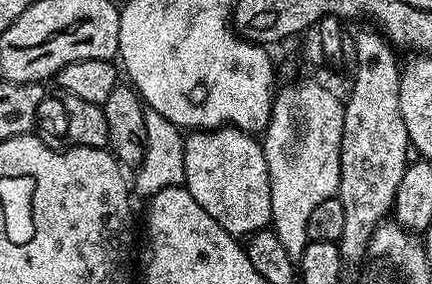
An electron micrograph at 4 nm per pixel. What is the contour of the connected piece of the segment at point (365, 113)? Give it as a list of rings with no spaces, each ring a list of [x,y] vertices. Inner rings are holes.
[[[375,28],[356,30],[355,50],[358,52],[358,64],[352,78],[352,91],[344,102],[344,127],[342,128],[342,152],[340,153],[340,193],[338,195],[346,215],[339,240],[340,255],[345,267],[359,267],[368,257],[368,245],[372,243],[374,232],[381,222],[392,214],[392,205],[396,203],[398,183],[402,181],[402,172],[406,172],[408,160],[406,148],[410,145],[406,132],[406,120],[402,120],[400,103],[401,63],[396,63],[397,51],[391,42]]]

